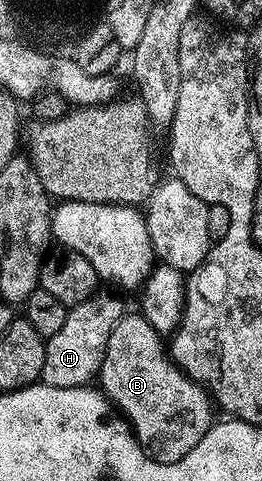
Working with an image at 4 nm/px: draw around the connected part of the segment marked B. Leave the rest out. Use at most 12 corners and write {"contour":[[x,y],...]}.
{"contour":[[139,313],[111,329],[99,387],[158,464],[215,419]]}

